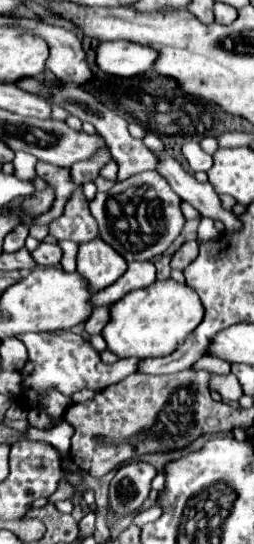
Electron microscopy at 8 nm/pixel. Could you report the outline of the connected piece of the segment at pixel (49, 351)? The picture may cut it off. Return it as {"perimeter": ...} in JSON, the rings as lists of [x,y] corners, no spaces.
{"perimeter":[[[73,332],[21,334],[19,340],[27,346],[29,352],[29,360],[21,370],[21,378],[23,378],[23,392],[29,396],[31,406],[37,406],[43,392],[49,388],[55,388],[65,396],[71,396],[73,392],[83,388],[91,390],[107,388],[137,372],[138,358],[124,358],[117,360],[115,364],[103,364],[99,354],[91,348],[91,344]]]}

